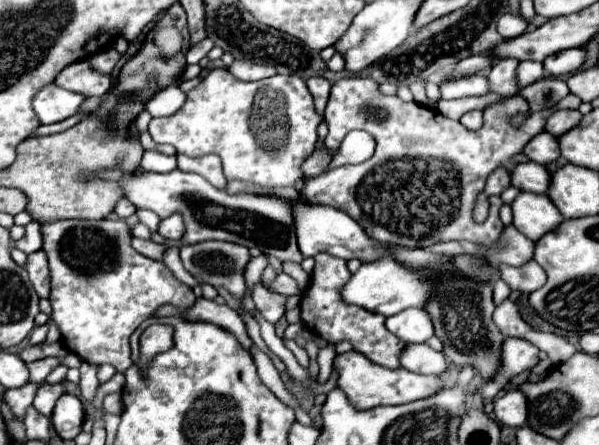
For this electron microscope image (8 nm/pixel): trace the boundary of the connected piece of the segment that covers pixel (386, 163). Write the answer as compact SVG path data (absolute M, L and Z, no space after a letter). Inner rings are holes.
M363 77L341 79L339 83L333 85L325 115L323 115L325 123L329 127L329 133L323 141L327 145L327 149L337 149L349 131L363 129L363 131L375 135L375 141L377 141L375 155L361 165L343 165L343 167L335 167L335 169L323 173L321 177L305 179L305 185L299 195L301 195L303 203L329 205L329 207L337 207L337 209L345 211L373 239L385 241L391 245L403 245L403 247L429 247L439 241L473 241L479 245L495 245L503 233L503 223L499 219L499 209L503 205L501 197L497 197L497 195L489 197L489 217L485 223L473 221L475 199L485 189L487 177L497 167L505 167L511 173L515 167L515 163L511 161L513 155L521 153L523 147L529 143L529 139L539 135L541 131L545 131L545 123L549 117L559 109L573 109L573 107L577 109L581 103L579 97L567 95L551 109L529 113L527 101L521 95L515 95L503 103L495 103L495 105L487 107L485 125L479 131L469 131L459 121L447 119L445 115L441 115L435 109L427 109L425 105L419 105L415 101L405 103L397 95L391 95L391 97L381 95L377 91L377 87L379 87L377 83L373 83L371 79L363 79ZM373 107L377 107L379 111L385 111L385 117L381 121L375 119L375 115L371 115ZM519 113L527 115L527 119L523 125L515 127L511 123L511 115L519 115Z

